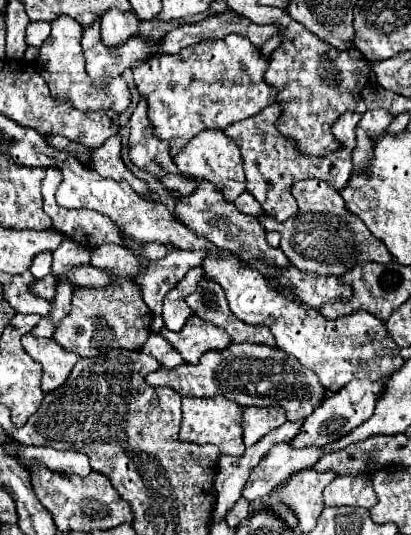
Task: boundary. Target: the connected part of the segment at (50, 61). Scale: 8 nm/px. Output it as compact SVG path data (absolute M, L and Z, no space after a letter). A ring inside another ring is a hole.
M57 16L55 22L51 22L51 34L41 46L41 54L35 60L35 70L43 76L43 80L51 88L51 96L55 100L65 100L71 102L77 110L83 112L95 112L95 110L115 110L115 112L125 112L131 96L127 82L119 76L117 80L91 80L85 72L85 58L81 50L81 38L83 38L83 28L79 28L79 22L73 20L71 16Z

